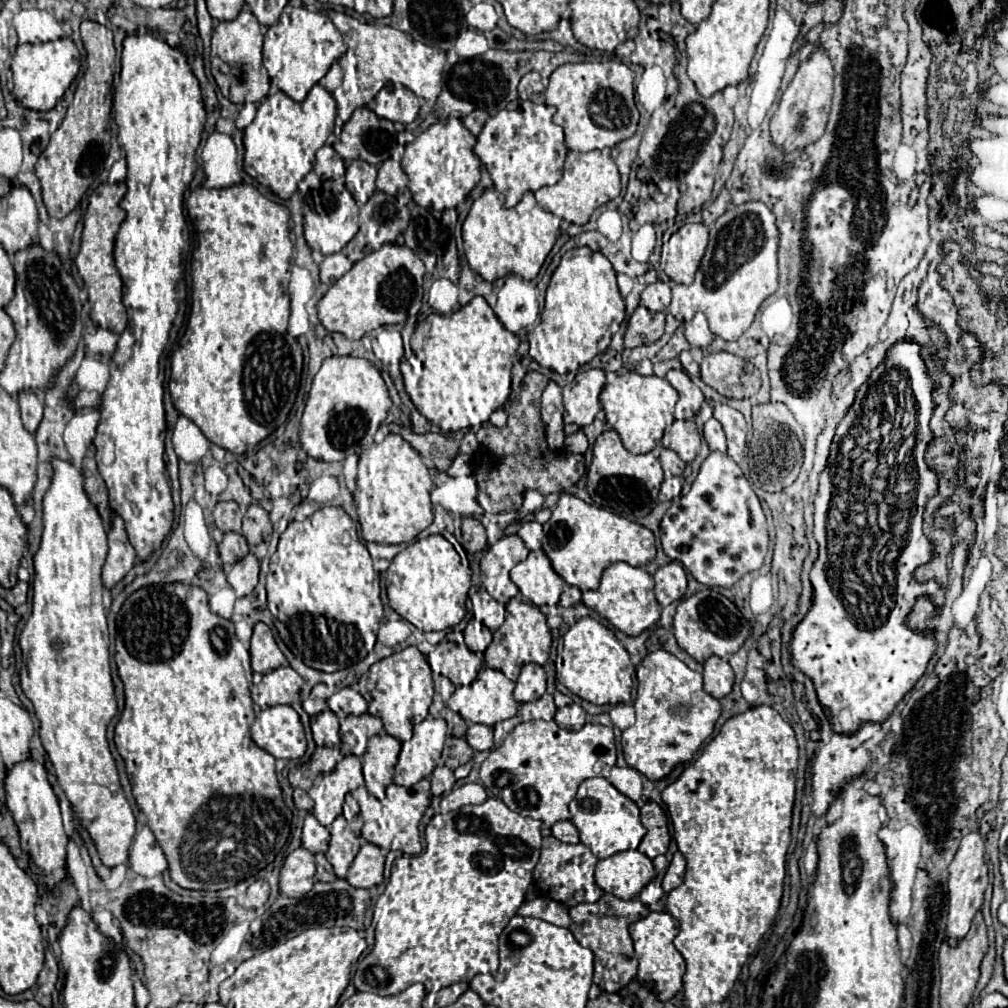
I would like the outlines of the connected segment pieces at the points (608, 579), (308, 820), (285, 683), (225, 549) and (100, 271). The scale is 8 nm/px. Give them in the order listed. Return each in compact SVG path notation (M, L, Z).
M613 563L603 571L601 585L597 591L585 591L583 603L605 617L611 625L621 629L625 635L639 635L647 627L659 621L659 603L653 595L653 577L643 567L633 567L629 563Z
M311 813L305 817L301 843L303 843L303 847L305 847L307 851L311 851L311 853L325 853L325 851L327 851L329 829L323 827Z
M287 665L263 675L263 681L251 687L251 697L255 705L259 705L261 709L281 703L289 705L299 695L301 685L303 685L303 677Z
M225 533L223 541L219 543L219 555L221 555L223 565L227 565L227 567L235 565L247 553L249 553L249 545L247 545L243 535L239 535L239 533Z
M103 183L99 185L93 195L89 197L89 207L85 211L85 223L83 223L83 237L81 237L81 251L75 259L75 265L79 269L79 275L85 281L85 289L89 293L89 317L95 325L109 329L113 333L121 333L123 321L127 321L127 311L121 305L121 275L113 261L113 243L115 235L119 231L121 221L125 219L125 211L119 207L119 201L123 199L127 191L125 183Z

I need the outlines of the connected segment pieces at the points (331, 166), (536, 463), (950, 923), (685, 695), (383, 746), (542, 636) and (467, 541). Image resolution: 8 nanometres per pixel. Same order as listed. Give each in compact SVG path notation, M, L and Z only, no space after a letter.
M323 145L317 153L315 153L315 167L313 171L321 177L321 179L337 179L341 175L345 175L345 163L343 159L335 153L335 149L331 145Z
M527 373L523 377L521 393L511 399L507 409L509 421L505 427L487 427L485 441L481 437L481 451L497 463L479 463L477 469L477 501L487 513L507 513L519 509L525 489L537 489L541 495L563 491L575 485L585 475L583 455L569 455L551 451L545 443L545 429L541 421L541 393L549 379L543 373Z
M969 833L961 839L959 851L949 865L949 915L947 915L947 941L951 947L957 947L959 941L969 933L975 913L983 905L983 893L989 885L987 865L985 865L985 841L979 833Z
M663 649L645 655L637 665L637 681L637 721L623 731L623 755L627 765L643 773L649 781L659 781L679 763L691 761L705 739L711 737L721 715L721 705L703 691L701 673L689 669L683 661Z
M387 733L369 737L369 745L365 755L361 757L361 763L363 763L365 787L377 799L385 799L385 787L393 783L393 769L399 751L401 743Z
M513 597L507 603L505 623L493 633L493 643L485 651L485 663L487 667L501 671L511 681L517 681L523 665L527 663L545 665L545 661L549 659L549 649L551 649L551 631L545 623L545 615L535 605L529 605Z
M465 517L461 525L463 549L467 553L479 553L485 549L487 545L487 535L485 535L485 529L483 525L473 519L473 517Z

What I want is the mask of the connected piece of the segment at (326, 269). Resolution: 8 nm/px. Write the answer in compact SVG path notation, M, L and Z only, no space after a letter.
M333 253L333 255L327 255L323 259L323 263L319 265L319 271L321 271L321 283L331 287L339 277L343 277L349 269L353 267L353 263L343 255L343 253Z

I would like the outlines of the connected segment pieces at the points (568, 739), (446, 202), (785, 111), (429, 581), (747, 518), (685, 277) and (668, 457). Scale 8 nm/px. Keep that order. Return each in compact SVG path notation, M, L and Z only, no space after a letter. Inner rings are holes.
M527 721L517 725L503 741L501 747L493 749L491 755L481 765L481 781L485 789L489 789L495 797L499 797L509 809L523 817L539 819L543 825L541 829L553 827L557 821L569 819L569 801L575 797L577 787L587 777L607 777L609 771L615 767L615 739L613 729L605 725L591 725L587 723L581 731L565 731L555 721Z
M441 119L423 131L413 143L405 147L401 161L403 171L409 177L409 189L413 201L425 209L451 209L467 199L471 189L479 183L481 161L473 153L475 137L463 127L459 119Z
M819 47L799 65L793 81L785 89L779 109L771 117L771 141L783 153L793 153L797 147L815 143L827 125L833 97L833 65L827 53Z
M429 535L399 551L387 569L389 607L421 631L441 631L457 625L465 613L471 573L461 565L455 547L443 535Z
M719 451L703 461L691 489L661 519L661 547L707 587L733 587L745 573L763 565L769 535L763 507L739 465Z
M701 223L683 225L673 233L669 241L669 251L661 263L663 271L671 281L681 285L691 285L693 275L701 263L701 257L707 247L707 227Z
M663 449L661 455L659 455L659 461L661 461L661 467L665 471L665 477L673 477L673 475L681 475L685 463L677 457L677 453L673 453L671 449Z

